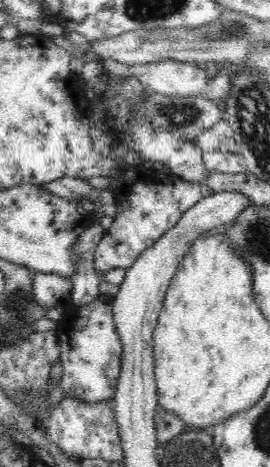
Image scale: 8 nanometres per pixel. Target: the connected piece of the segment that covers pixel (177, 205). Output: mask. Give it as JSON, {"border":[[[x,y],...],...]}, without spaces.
{"border":[[[144,163],[135,164],[131,171],[128,168],[123,170],[111,192],[117,199],[117,215],[96,245],[94,267],[99,275],[117,267],[131,267],[148,247],[176,225],[185,211],[214,193],[208,185],[185,181],[174,174],[149,168]]]}

